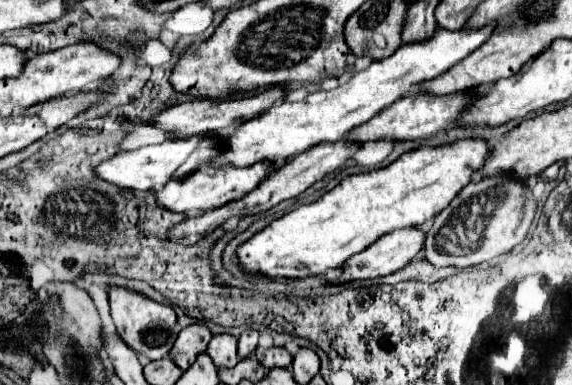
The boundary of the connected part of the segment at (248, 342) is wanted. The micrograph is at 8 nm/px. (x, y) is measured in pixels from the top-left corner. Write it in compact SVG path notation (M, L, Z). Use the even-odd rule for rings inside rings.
M254 328L244 330L240 334L240 338L238 338L238 354L240 354L240 358L250 356L256 350L256 346L258 346L258 330L254 330Z

